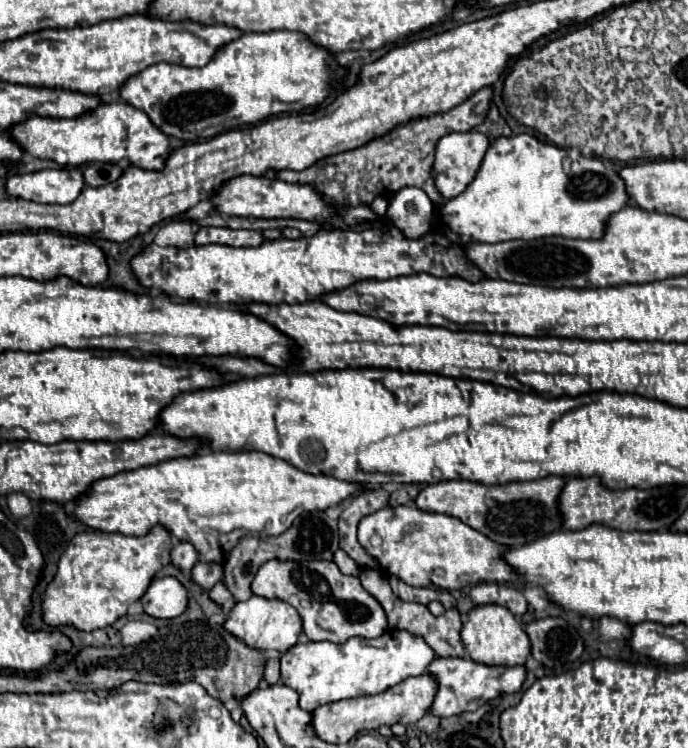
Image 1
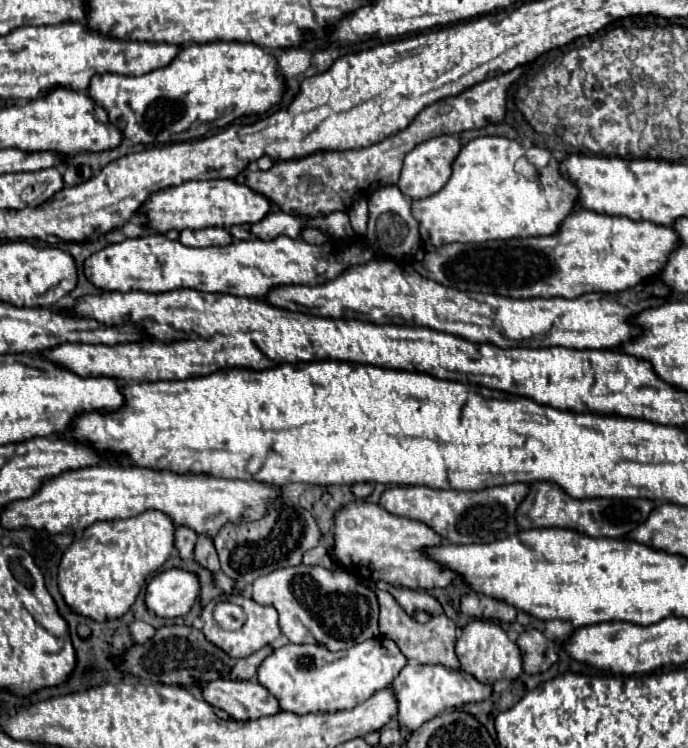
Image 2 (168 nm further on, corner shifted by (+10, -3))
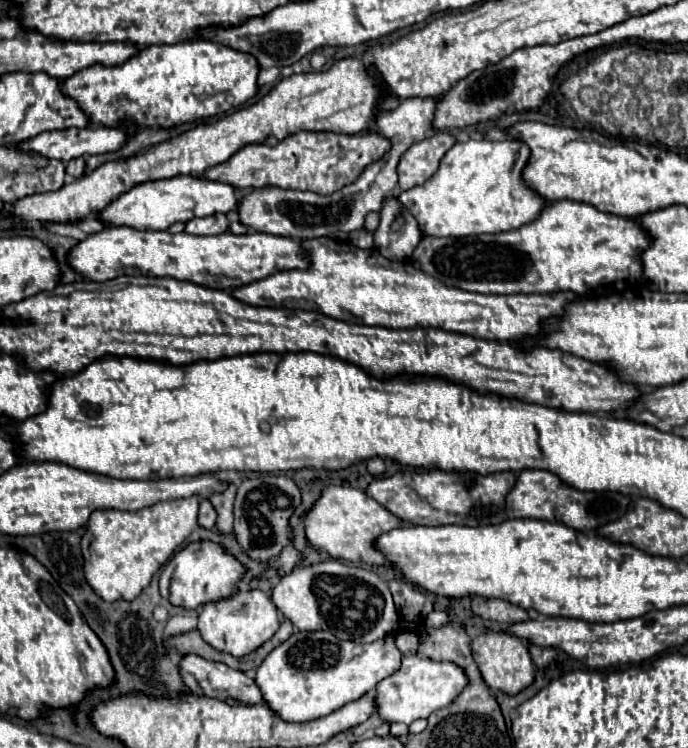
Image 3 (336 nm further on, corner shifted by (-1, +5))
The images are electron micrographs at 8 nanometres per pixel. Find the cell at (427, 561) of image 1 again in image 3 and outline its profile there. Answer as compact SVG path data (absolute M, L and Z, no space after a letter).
M329 486L323 490L323 496L315 502L311 512L305 516L307 538L319 552L329 552L331 558L341 558L347 562L365 562L385 566L385 554L375 548L379 534L387 534L403 526L403 520L395 518L385 506L379 506L373 498L359 488L351 486Z

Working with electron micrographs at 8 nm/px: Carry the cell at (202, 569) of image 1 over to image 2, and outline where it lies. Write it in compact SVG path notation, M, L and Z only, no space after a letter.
M206 534L198 536L194 558L196 558L196 562L200 562L204 568L208 568L212 572L220 570L220 562L218 562L218 554L216 554L216 548L214 548L214 540L210 536L206 536Z

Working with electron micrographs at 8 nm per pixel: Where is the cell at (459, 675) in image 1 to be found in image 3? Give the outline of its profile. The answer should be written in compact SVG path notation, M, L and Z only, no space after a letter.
M405 656L401 668L377 684L377 712L387 722L411 724L453 702L467 686L467 672L453 662L433 662L425 656Z

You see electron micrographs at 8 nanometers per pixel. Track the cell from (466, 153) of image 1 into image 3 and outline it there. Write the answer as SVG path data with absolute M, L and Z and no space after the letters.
M447 132L433 134L413 146L401 156L397 172L399 172L399 188L409 190L421 186L439 170L439 162L447 154L447 150L455 144L455 136Z

